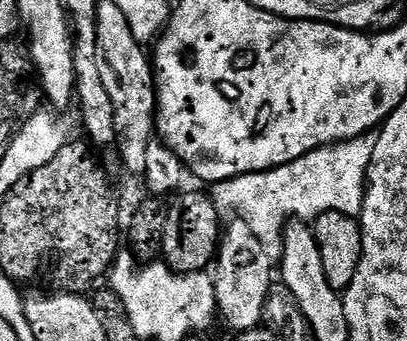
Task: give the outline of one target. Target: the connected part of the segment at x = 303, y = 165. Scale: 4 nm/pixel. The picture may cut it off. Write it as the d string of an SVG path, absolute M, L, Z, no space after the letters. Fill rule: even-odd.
M369 132L358 138L348 139L346 142L329 144L318 147L311 153L299 157L295 161L285 163L281 167L272 167L270 171L260 171L254 175L237 175L225 183L216 184L211 194L218 208L234 207L236 218L251 225L251 230L263 245L264 252L272 261L280 260L283 253L283 237L286 223L297 221L312 221L318 215L329 211L339 212L341 215L360 218L363 201L365 200L366 174L369 172L371 156L374 153L377 135Z

